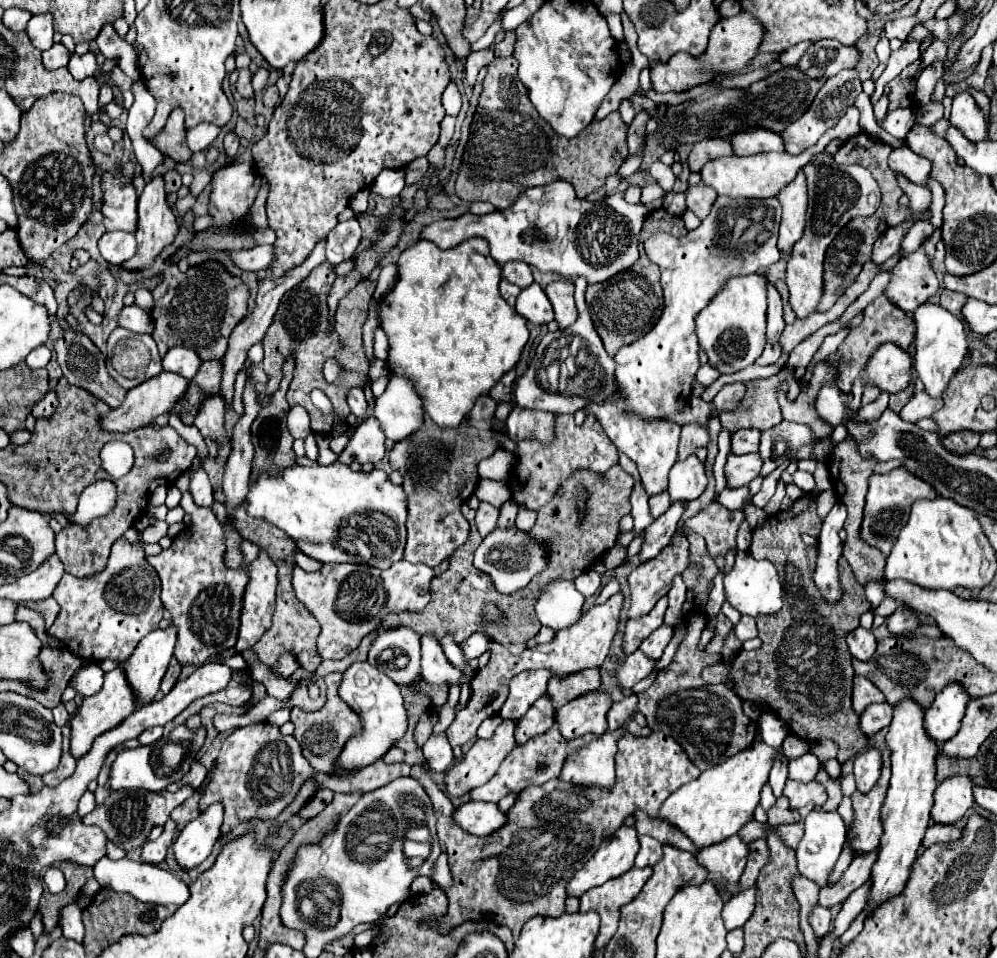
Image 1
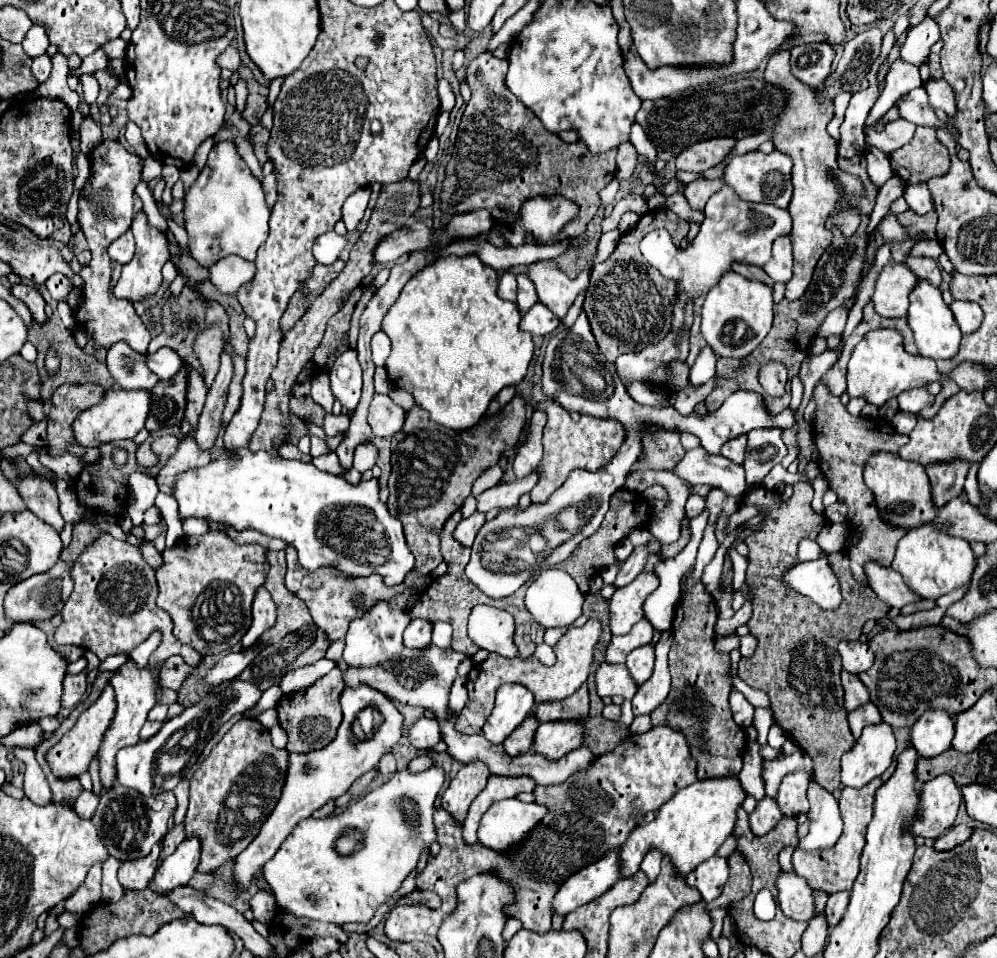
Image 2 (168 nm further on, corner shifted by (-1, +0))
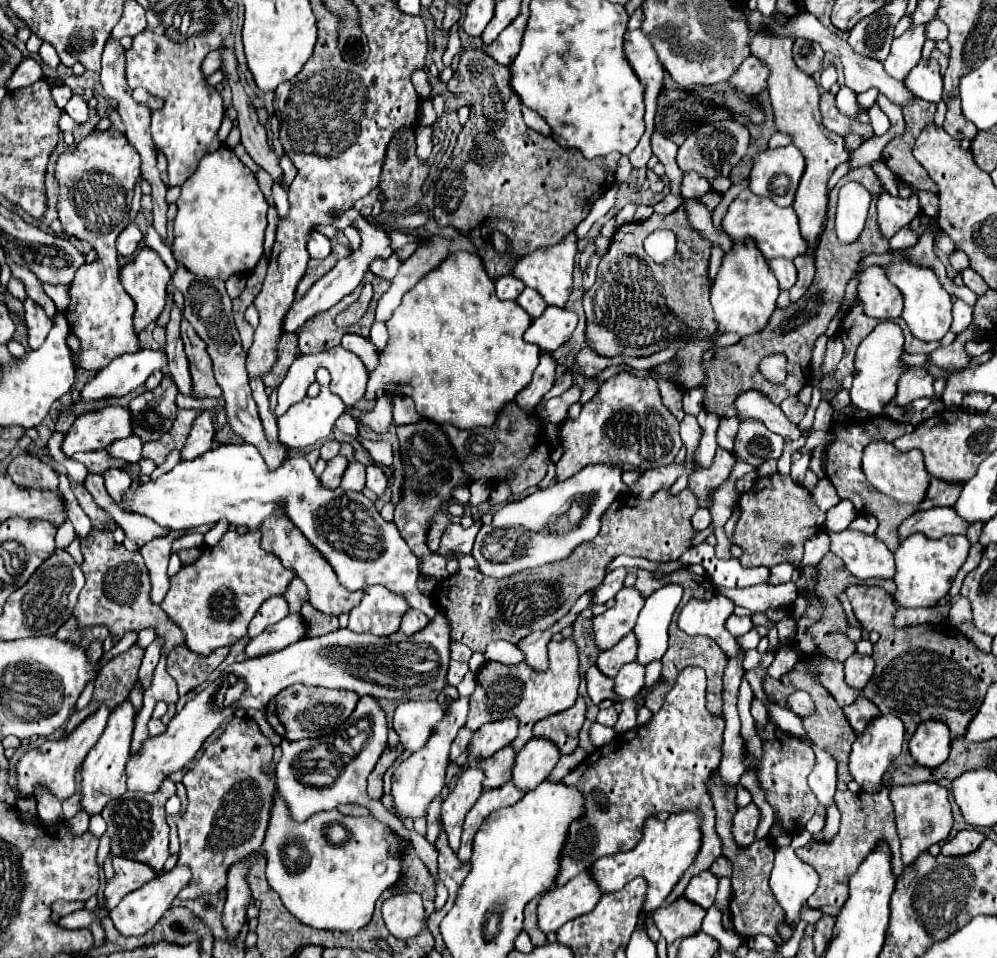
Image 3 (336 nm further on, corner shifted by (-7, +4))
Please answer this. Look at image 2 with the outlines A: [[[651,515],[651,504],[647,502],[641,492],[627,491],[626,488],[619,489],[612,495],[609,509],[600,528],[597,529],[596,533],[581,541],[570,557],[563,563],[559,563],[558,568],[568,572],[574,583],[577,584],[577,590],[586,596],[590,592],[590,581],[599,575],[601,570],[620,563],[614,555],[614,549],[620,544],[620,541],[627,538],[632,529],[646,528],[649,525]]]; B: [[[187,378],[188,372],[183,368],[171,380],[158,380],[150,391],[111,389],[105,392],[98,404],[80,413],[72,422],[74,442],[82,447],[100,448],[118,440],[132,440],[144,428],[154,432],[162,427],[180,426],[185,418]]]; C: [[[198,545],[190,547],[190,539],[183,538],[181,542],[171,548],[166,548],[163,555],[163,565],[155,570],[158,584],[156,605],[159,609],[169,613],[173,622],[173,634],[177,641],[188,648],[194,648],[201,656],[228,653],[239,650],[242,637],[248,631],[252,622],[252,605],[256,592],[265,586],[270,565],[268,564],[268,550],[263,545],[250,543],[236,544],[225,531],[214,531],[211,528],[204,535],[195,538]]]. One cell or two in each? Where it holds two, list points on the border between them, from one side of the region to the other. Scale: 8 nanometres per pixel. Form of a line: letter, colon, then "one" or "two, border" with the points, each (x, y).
A: one
B: two, border (150, 391), (150, 407), (144, 423), (145, 427)
C: one

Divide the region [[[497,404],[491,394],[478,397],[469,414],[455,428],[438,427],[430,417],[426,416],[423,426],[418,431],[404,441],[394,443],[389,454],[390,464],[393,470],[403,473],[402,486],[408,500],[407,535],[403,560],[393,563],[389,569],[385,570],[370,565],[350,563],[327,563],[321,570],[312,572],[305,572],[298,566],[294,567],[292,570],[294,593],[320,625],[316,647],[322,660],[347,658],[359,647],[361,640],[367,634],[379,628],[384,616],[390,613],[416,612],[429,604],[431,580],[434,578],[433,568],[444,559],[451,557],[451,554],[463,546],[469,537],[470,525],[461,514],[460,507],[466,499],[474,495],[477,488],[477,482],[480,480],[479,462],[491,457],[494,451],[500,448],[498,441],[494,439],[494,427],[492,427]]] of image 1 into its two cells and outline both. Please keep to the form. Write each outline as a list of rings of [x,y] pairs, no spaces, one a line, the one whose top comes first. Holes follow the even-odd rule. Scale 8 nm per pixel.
[[[491,394],[482,395],[477,398],[469,414],[463,419],[459,426],[438,427],[436,423],[426,416],[424,424],[418,431],[407,437],[404,441],[395,442],[389,459],[393,470],[401,471],[404,475],[403,489],[407,494],[408,517],[406,522],[406,544],[404,548],[405,558],[409,563],[424,563],[434,568],[439,563],[451,557],[453,552],[467,542],[469,537],[469,522],[461,514],[461,504],[474,495],[477,482],[479,462],[491,457],[497,448],[498,441],[494,439],[494,427],[492,427],[493,416],[498,403],[492,399]]]
[[[405,558],[397,561],[389,569],[379,569],[364,564],[334,564],[327,563],[321,570],[305,572],[295,566],[292,570],[292,585],[294,593],[307,607],[311,615],[320,625],[320,633],[316,642],[317,653],[322,660],[340,660],[347,658],[355,651],[361,640],[367,634],[377,630],[384,616],[390,613],[416,612],[422,610],[431,601],[431,580],[434,569],[424,563],[409,563]]]

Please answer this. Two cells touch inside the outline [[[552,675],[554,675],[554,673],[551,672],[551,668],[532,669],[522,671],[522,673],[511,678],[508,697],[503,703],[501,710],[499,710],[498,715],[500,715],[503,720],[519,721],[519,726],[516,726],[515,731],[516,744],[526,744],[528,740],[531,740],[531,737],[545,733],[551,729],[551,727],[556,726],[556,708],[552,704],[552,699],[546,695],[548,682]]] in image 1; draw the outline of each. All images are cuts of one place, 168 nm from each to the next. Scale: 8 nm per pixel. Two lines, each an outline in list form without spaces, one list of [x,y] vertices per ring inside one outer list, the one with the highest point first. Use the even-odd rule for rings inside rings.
[[[532,669],[522,671],[511,678],[508,697],[498,715],[503,720],[522,720],[531,705],[539,697],[547,694],[548,682],[554,673],[550,669]]]
[[[548,695],[539,697],[528,709],[527,714],[522,717],[522,720],[519,720],[519,726],[516,726],[516,744],[526,744],[531,737],[545,733],[551,727],[556,726],[555,712],[556,708]]]

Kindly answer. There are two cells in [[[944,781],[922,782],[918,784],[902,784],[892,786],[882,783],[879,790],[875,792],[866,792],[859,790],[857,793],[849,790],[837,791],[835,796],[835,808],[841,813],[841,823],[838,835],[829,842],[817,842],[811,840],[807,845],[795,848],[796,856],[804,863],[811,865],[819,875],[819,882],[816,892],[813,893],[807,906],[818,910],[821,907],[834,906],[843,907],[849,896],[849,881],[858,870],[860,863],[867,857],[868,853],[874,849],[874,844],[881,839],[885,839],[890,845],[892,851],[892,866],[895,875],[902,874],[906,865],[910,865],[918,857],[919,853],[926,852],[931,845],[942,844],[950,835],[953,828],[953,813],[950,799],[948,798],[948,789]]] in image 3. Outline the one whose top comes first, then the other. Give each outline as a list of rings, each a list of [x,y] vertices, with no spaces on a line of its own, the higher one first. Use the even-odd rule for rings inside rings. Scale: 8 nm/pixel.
[[[944,781],[902,784],[890,788],[890,801],[893,802],[895,820],[900,838],[901,861],[910,865],[919,853],[926,852],[931,845],[942,844],[953,828],[953,813],[948,789]]]
[[[882,783],[879,790],[866,792],[859,790],[857,793],[849,790],[837,791],[835,796],[835,808],[841,813],[841,823],[838,835],[829,842],[817,842],[811,840],[807,845],[795,848],[796,856],[804,863],[811,865],[819,875],[819,882],[816,892],[813,893],[807,906],[818,910],[821,907],[834,906],[843,907],[849,896],[849,881],[858,870],[860,863],[874,849],[874,844],[885,839],[892,851],[892,866],[895,875],[899,876],[904,870],[904,863],[901,861],[900,838],[895,820],[893,802],[890,801],[889,785]]]

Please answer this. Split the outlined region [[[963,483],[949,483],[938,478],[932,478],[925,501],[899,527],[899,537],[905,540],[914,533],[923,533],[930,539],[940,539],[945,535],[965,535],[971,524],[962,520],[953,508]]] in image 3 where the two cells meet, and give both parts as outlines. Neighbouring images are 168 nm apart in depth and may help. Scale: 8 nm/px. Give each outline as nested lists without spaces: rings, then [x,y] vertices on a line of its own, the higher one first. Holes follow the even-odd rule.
[[[932,478],[925,501],[920,504],[919,510],[928,510],[933,507],[953,507],[960,492],[964,488],[963,483],[949,483],[938,478]]]
[[[933,507],[917,510],[899,527],[899,537],[905,540],[914,533],[923,533],[930,539],[940,539],[945,535],[965,535],[971,524],[962,520],[953,507]]]

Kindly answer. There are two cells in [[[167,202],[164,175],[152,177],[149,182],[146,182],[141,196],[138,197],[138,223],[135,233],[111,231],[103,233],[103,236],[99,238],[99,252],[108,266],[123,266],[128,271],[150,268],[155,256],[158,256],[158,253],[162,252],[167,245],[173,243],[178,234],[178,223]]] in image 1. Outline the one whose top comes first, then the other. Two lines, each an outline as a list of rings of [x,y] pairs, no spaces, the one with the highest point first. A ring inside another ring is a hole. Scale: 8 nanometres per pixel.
[[[164,175],[152,177],[149,182],[146,182],[141,196],[138,197],[138,223],[134,233],[136,238],[136,253],[122,264],[128,271],[150,268],[155,256],[158,256],[158,253],[162,252],[162,249],[166,248],[167,245],[173,243],[176,238],[179,226],[167,202]]]
[[[124,231],[103,233],[98,241],[99,252],[108,266],[122,266],[136,253],[135,234]]]

